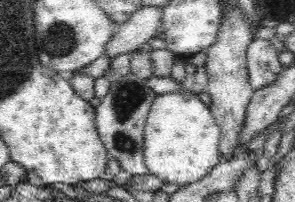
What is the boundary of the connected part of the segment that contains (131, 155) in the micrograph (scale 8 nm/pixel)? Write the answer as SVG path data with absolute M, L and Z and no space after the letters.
M130 72L116 81L108 94L101 99L100 105L95 107L95 122L100 139L104 142L110 158L118 160L122 171L131 175L149 173L145 166L143 154L143 131L148 119L148 113L154 104L157 94L152 92L145 79Z

